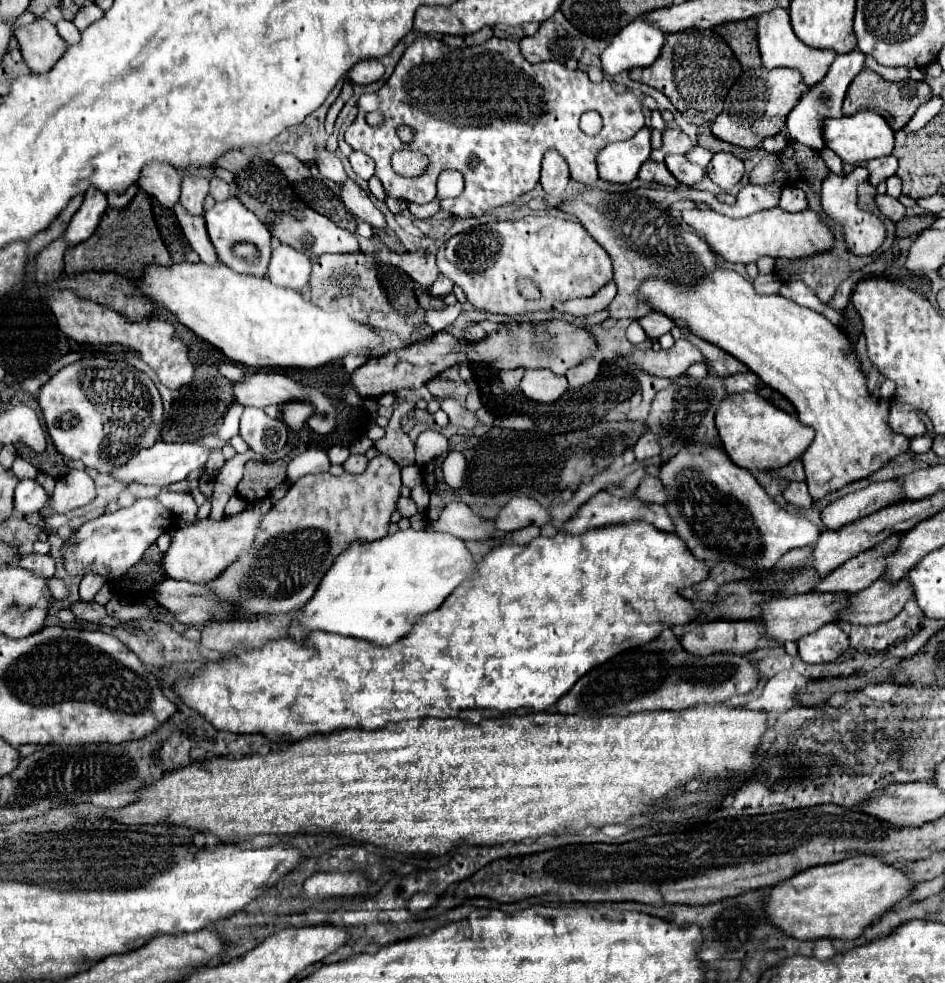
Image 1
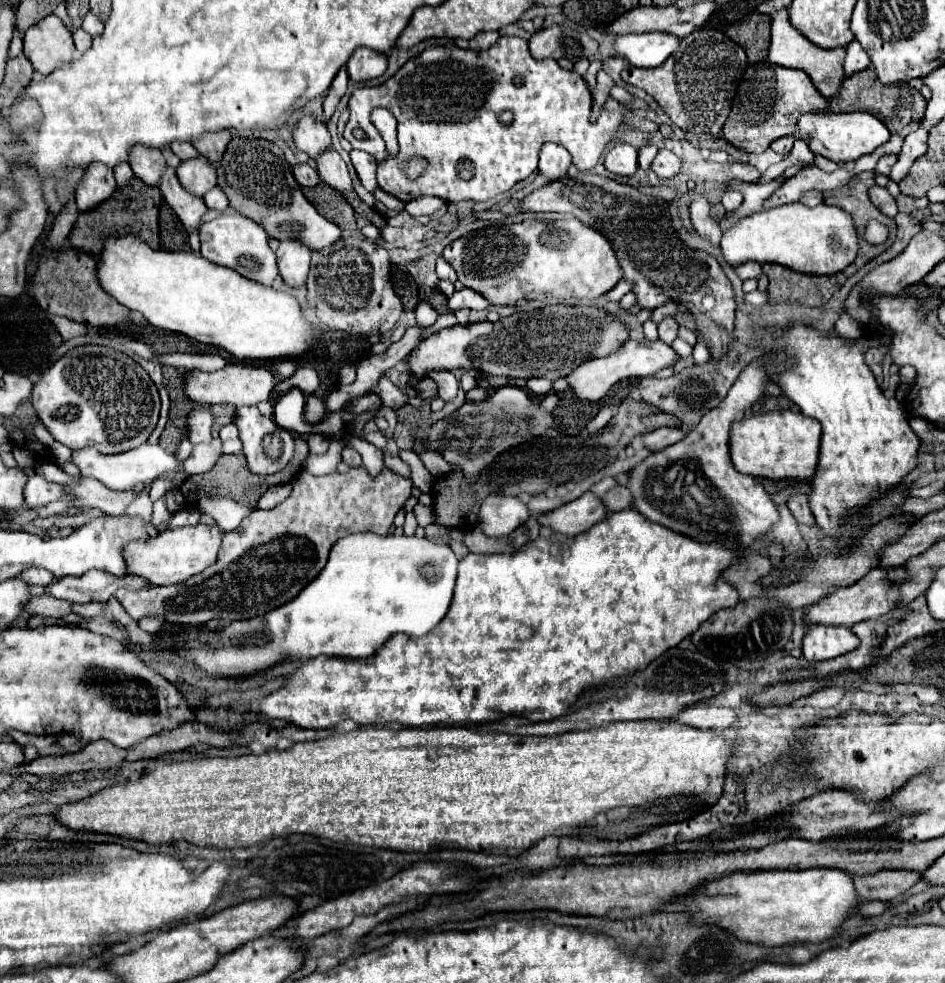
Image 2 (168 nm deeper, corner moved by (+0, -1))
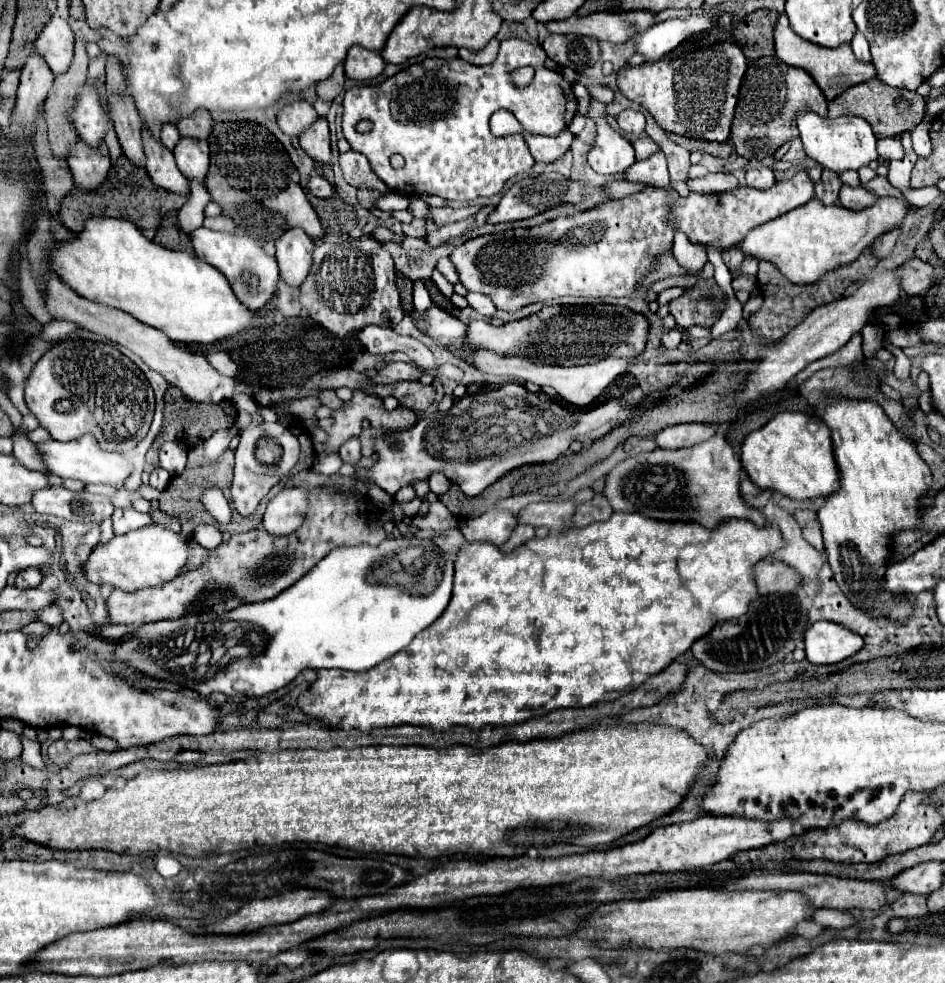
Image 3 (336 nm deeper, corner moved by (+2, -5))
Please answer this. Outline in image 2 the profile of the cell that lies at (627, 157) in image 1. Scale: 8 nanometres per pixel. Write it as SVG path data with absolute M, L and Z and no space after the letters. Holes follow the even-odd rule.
M616 144L604 158L606 170L622 176L632 176L638 170L638 150L630 144Z

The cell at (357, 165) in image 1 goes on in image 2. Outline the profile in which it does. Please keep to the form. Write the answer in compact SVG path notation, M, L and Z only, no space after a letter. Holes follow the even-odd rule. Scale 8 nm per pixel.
M352 150L350 158L352 158L352 164L356 168L356 174L358 174L362 186L368 192L372 192L378 186L376 184L376 160L370 154L362 152L362 150Z

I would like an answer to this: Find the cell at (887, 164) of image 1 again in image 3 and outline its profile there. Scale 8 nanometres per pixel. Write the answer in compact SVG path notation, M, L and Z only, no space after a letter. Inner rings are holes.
M882 138L882 140L878 140L878 154L882 160L890 162L890 160L900 160L904 156L904 150L902 150L900 140Z

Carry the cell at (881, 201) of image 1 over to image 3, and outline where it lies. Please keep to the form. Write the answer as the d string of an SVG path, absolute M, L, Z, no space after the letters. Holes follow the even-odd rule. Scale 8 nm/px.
M842 186L842 190L840 190L840 204L850 210L864 210L864 208L872 206L876 200L878 200L878 196L872 194L870 190L866 190L864 186L856 186L856 188Z

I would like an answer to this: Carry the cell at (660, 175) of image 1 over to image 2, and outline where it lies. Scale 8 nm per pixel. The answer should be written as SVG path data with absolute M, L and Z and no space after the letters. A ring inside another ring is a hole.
M648 144L648 146L640 148L638 164L640 164L640 168L642 168L642 170L648 170L648 168L650 168L650 164L652 164L652 160L654 160L654 154L658 154L658 148L656 148L656 146L652 146L652 144Z

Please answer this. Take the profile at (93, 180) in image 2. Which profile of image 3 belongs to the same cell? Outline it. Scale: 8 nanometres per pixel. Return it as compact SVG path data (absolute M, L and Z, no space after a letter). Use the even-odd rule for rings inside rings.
M78 140L78 144L70 152L68 166L76 186L80 186L82 190L96 190L106 180L112 162L106 146L92 150Z

